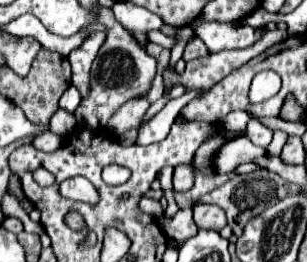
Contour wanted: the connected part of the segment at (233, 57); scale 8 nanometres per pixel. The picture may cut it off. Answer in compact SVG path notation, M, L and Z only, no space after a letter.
M266 29L262 33L262 37L246 47L246 49L234 49L234 51L222 51L222 53L212 53L208 57L200 57L194 59L190 63L186 63L186 71L182 75L176 75L174 71L166 69L164 71L164 83L166 85L186 85L188 91L190 89L200 89L200 93L208 91L212 85L216 85L218 81L222 81L228 73L232 73L234 69L242 67L244 63L248 63L252 57L264 53L268 47L284 41L288 35L286 31L280 29Z

